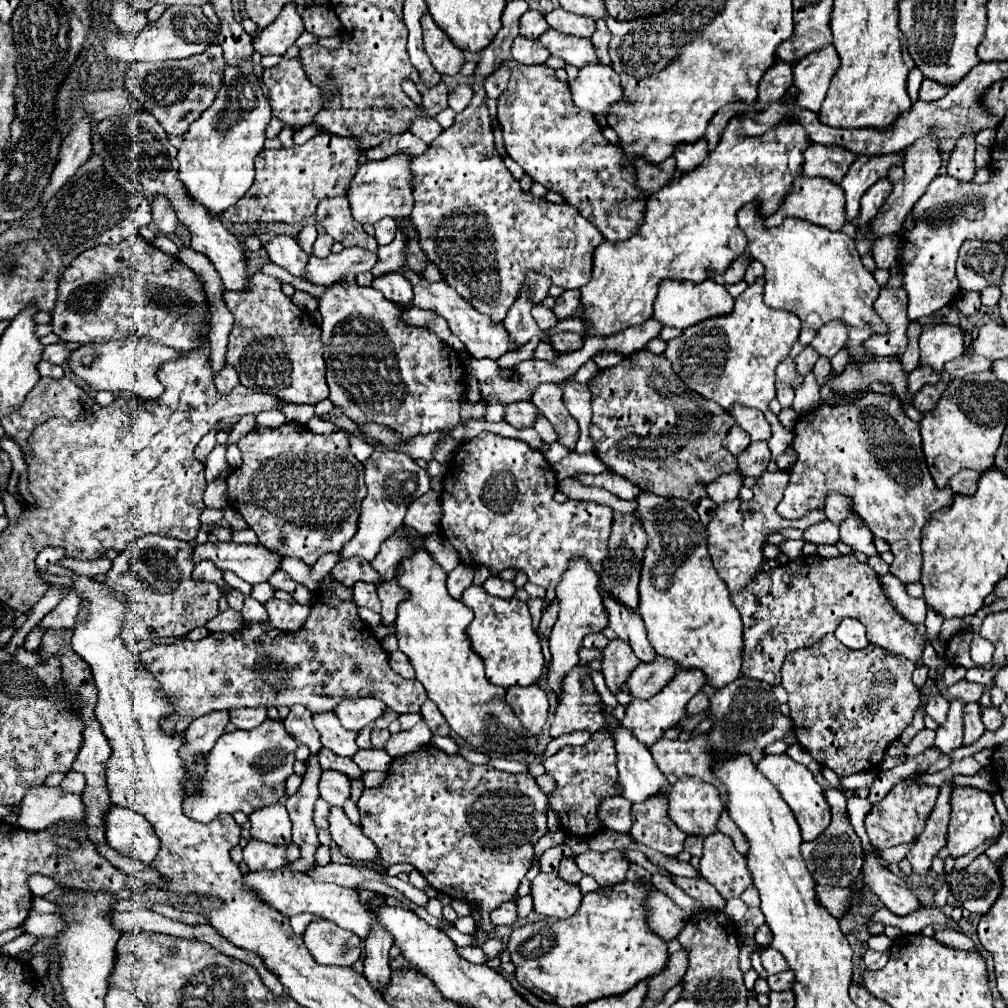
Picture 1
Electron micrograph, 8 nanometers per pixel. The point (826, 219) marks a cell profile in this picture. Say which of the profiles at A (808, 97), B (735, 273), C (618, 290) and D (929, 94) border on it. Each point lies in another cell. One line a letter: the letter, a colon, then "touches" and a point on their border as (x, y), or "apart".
A: apart
B: apart
C: touches (785, 197)
D: apart

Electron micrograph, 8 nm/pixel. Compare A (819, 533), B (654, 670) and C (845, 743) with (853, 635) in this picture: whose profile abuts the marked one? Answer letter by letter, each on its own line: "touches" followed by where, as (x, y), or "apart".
A: apart
B: apart
C: touches (847, 645)

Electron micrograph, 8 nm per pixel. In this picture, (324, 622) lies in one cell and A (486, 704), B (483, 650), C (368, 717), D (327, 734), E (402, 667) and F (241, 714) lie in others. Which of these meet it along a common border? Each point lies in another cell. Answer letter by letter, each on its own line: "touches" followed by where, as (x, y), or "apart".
A: touches (423, 686)
B: apart
C: touches (363, 696)
D: touches (323, 711)
E: touches (395, 671)
F: touches (249, 706)

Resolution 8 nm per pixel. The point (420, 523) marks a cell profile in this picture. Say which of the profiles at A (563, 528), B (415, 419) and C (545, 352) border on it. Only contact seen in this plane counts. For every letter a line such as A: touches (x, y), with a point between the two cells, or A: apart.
A: touches (441, 510)
B: apart
C: apart

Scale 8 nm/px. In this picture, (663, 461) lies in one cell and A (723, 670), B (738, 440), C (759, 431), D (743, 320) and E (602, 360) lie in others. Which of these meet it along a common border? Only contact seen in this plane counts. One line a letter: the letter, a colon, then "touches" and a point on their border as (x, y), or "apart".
A: touches (669, 496)
B: touches (724, 446)
C: touches (732, 417)
D: touches (690, 388)
E: touches (612, 366)

